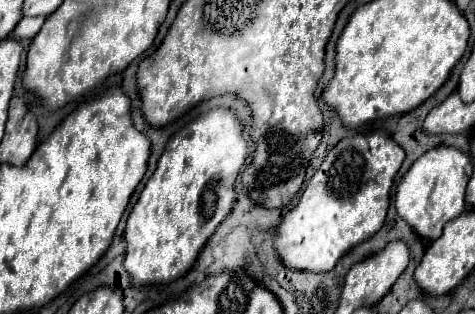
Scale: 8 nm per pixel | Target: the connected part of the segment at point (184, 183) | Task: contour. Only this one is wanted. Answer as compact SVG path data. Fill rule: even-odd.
M211 109L201 113L195 121L185 125L179 133L175 133L151 179L143 187L137 205L131 209L127 227L125 227L125 269L131 277L133 285L153 285L153 283L169 283L183 277L195 263L199 251L213 235L217 225L229 215L235 203L235 183L237 175L241 173L247 161L249 149L243 137L243 123L239 121L237 113L231 109Z

